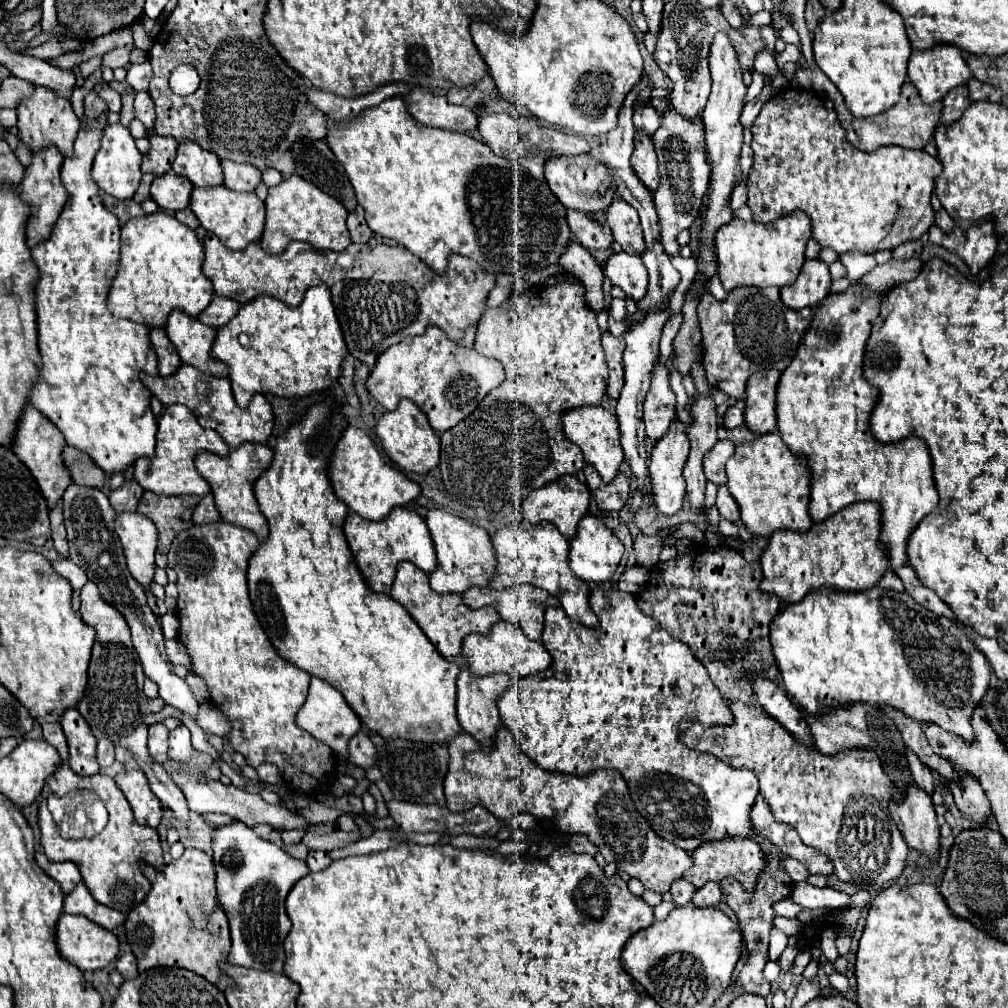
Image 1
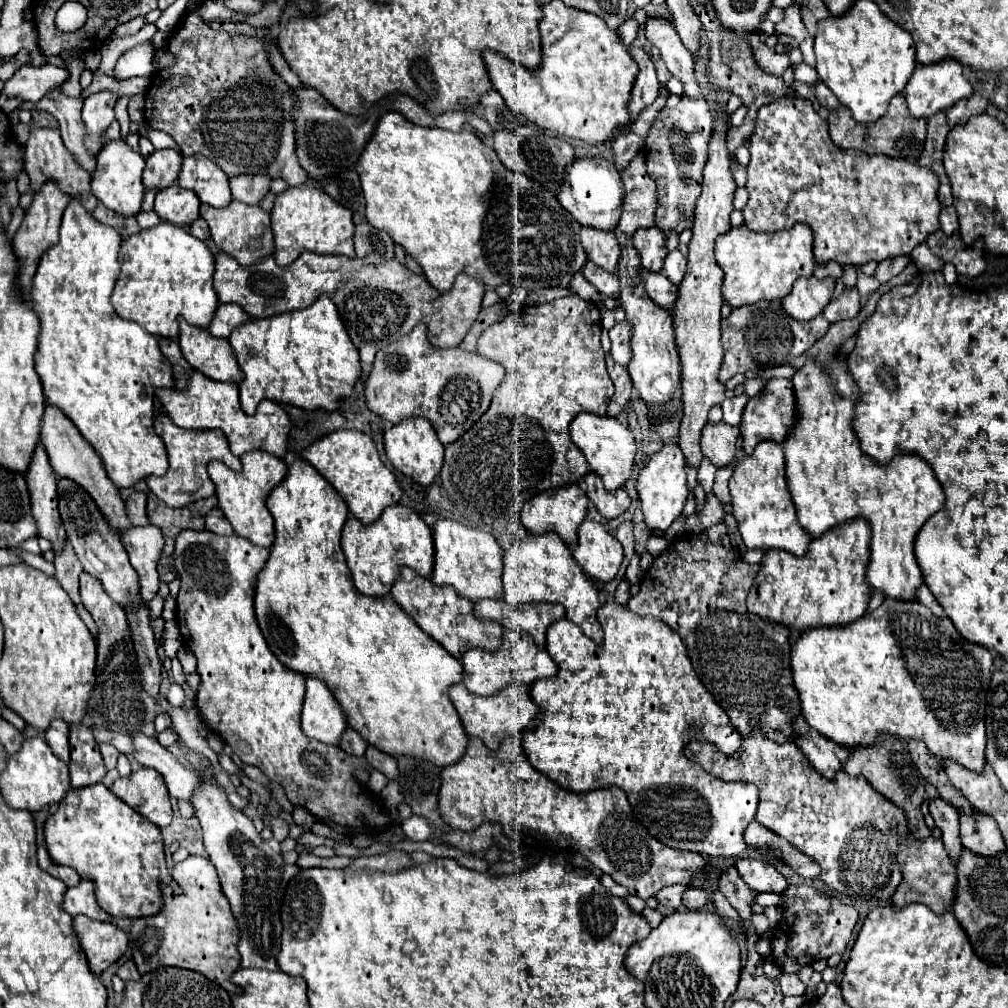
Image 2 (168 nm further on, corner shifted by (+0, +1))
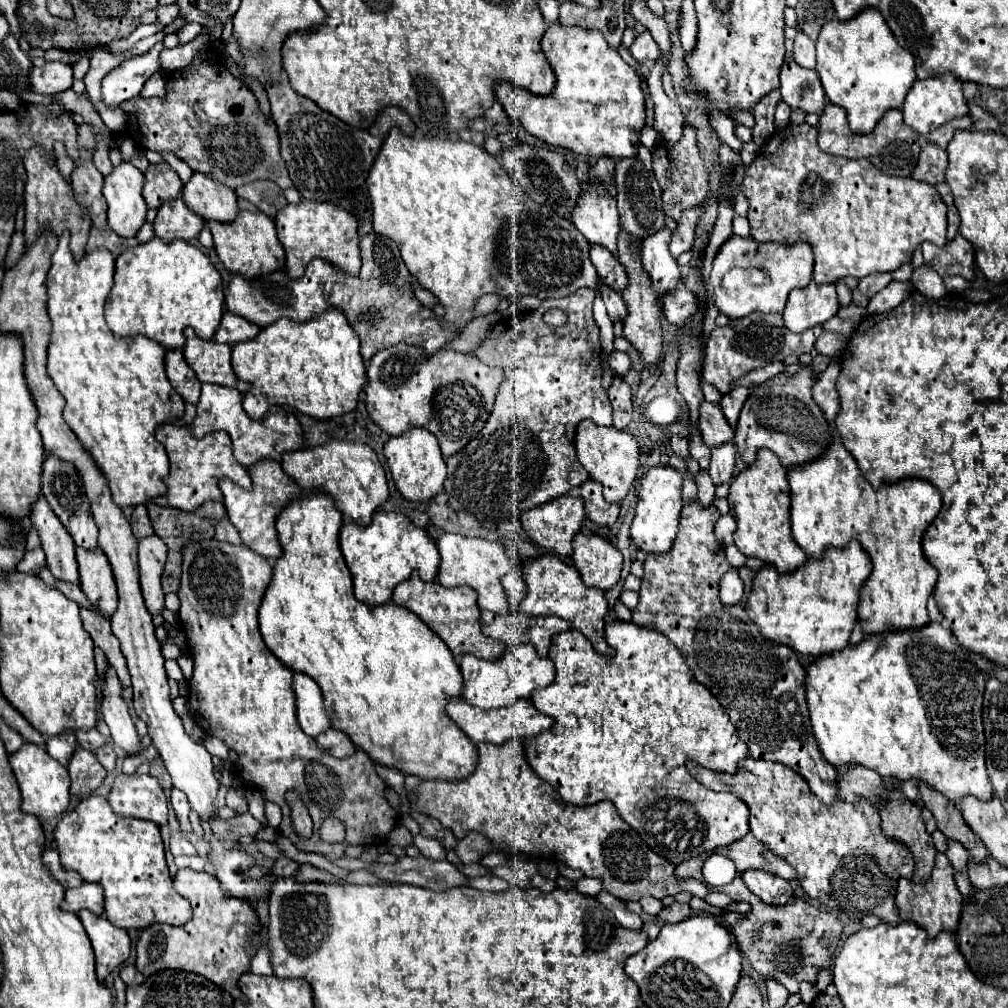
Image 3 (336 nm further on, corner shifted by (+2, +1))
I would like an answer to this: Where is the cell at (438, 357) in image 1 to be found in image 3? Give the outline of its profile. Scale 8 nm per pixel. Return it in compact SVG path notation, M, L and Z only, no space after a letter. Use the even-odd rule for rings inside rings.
M400 342L390 348L380 350L368 366L368 384L366 384L366 410L370 418L390 436L398 436L414 426L430 430L442 448L442 456L448 458L462 450L484 426L494 398L498 394L498 386L504 380L502 368L492 368L482 364L474 354L462 354L448 348L438 350L432 358L424 354L422 348Z

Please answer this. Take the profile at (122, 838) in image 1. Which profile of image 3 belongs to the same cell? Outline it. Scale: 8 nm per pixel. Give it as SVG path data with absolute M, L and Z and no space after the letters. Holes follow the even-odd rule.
M94 792L88 798L84 798L76 806L76 810L62 816L62 820L54 828L54 842L56 842L64 870L74 870L82 876L82 880L96 882L104 888L104 902L106 902L104 914L112 924L120 928L142 930L156 922L180 926L188 922L188 918L192 918L190 902L182 898L172 886L172 878L168 874L168 866L164 858L164 846L160 840L160 830L154 822L118 816L116 812L112 812L108 800Z

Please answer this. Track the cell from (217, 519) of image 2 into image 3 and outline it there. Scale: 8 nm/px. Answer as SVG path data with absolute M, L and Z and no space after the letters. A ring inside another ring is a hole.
M222 518L222 520L216 524L216 540L230 542L230 544L240 544L240 536L238 536L238 532L234 530L234 526L230 524L228 518Z

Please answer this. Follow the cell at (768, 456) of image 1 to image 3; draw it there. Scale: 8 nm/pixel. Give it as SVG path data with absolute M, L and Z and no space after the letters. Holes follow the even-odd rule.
M760 448L756 462L732 478L728 502L738 522L734 544L744 556L756 556L766 564L776 566L780 572L792 572L806 562L806 554L796 544L790 530L790 488L786 468L772 450Z

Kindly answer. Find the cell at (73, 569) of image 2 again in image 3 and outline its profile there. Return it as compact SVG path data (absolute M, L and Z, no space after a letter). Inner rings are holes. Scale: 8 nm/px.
M80 606L80 616L82 616L82 622L84 622L84 630L92 636L94 644L104 650L104 654L106 654L110 666L116 670L120 682L124 686L128 686L130 684L130 674L128 674L128 668L126 668L126 658L120 650L118 638L112 634L110 620L102 618L100 614L96 614L94 610L90 610L86 606Z

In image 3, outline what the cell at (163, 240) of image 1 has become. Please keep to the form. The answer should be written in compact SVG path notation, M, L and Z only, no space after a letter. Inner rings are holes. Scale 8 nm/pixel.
M154 236L150 242L132 246L116 258L114 286L112 286L106 306L104 306L106 322L116 336L142 334L142 336L158 342L166 350L182 348L184 346L182 330L186 326L194 328L196 336L210 340L220 324L222 312L224 312L224 286L222 286L220 272L198 246L184 242L184 240L164 242L158 236Z

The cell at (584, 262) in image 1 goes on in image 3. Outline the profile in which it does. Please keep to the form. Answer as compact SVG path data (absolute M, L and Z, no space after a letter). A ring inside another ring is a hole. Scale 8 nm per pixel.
M602 282L600 292L602 292L602 300L606 302L610 318L612 320L624 320L624 300L622 300L622 296L616 290L612 290L606 282Z

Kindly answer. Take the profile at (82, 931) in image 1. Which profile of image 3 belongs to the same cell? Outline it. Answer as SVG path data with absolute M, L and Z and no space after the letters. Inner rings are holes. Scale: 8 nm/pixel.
M82 910L78 916L94 948L96 976L104 982L104 978L130 956L130 938L124 928L114 926L104 916L96 916L88 910Z

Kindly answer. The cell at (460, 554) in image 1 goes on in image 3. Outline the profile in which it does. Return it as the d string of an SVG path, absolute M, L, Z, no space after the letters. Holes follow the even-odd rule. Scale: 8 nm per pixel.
M442 534L438 538L438 550L442 556L440 568L438 568L438 582L446 588L464 586L468 584L478 592L478 606L482 610L492 610L496 614L508 614L508 602L506 592L502 586L502 578L508 570L514 568L514 562L506 556L504 548L498 542L490 542L486 538L468 538L462 534Z

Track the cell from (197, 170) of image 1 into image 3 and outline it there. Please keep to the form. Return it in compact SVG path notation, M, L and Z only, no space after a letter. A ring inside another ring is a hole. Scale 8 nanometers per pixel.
M194 172L182 188L184 202L202 218L232 222L238 214L236 194L204 172Z

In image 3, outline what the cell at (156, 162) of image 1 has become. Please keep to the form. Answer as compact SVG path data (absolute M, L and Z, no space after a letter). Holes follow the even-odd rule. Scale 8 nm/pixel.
M168 162L150 164L144 182L144 200L150 208L158 208L168 198L178 198L180 190L182 190L182 180L170 168Z

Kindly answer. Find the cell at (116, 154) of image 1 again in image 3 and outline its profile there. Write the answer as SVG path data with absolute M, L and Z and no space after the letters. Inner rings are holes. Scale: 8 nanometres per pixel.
M120 162L106 176L102 194L108 202L108 226L120 236L136 236L146 222L142 184L144 174L132 162Z

